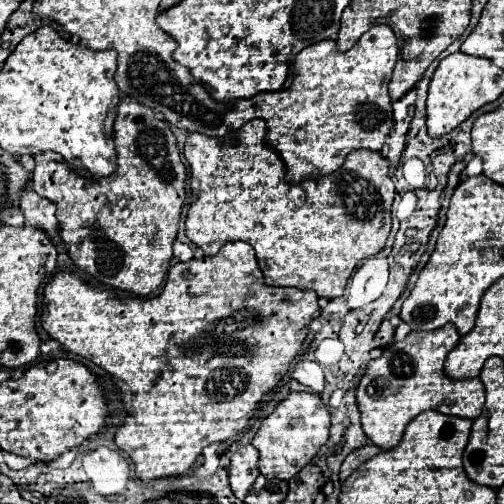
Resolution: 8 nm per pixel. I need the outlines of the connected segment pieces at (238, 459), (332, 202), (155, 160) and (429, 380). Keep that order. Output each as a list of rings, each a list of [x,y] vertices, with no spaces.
[[[246,445],[238,453],[234,453],[232,459],[230,459],[228,475],[230,475],[230,487],[232,487],[234,495],[238,499],[244,499],[250,493],[252,483],[260,475],[260,471],[258,471],[258,451],[252,445]]]
[[[252,119],[226,137],[206,137],[202,133],[190,133],[186,137],[184,157],[192,169],[186,235],[204,255],[216,255],[228,241],[246,241],[254,247],[268,285],[296,287],[302,291],[312,289],[324,299],[340,297],[358,261],[380,253],[386,245],[392,227],[390,207],[394,199],[388,159],[370,149],[356,149],[346,157],[344,165],[336,169],[334,181],[330,175],[324,175],[292,185],[284,181],[286,165],[282,157],[278,157],[278,151],[266,143],[266,133],[268,127],[264,119]]]
[[[130,97],[122,99],[118,105],[114,143],[118,151],[118,169],[108,179],[100,183],[82,179],[78,177],[80,173],[62,159],[62,155],[46,151],[36,155],[32,187],[38,195],[56,203],[62,239],[68,243],[68,253],[78,269],[108,287],[146,297],[162,285],[172,261],[172,243],[176,241],[178,221],[186,201],[186,167],[180,159],[176,137],[168,123],[158,119],[148,107],[142,107]]]
[[[452,323],[426,333],[412,331],[404,341],[392,343],[378,359],[370,361],[356,389],[356,399],[362,413],[364,433],[372,443],[382,449],[396,447],[406,425],[418,413],[428,409],[466,419],[480,417],[486,401],[484,383],[478,377],[454,381],[444,373],[444,359],[458,345],[458,341],[460,335]]]

